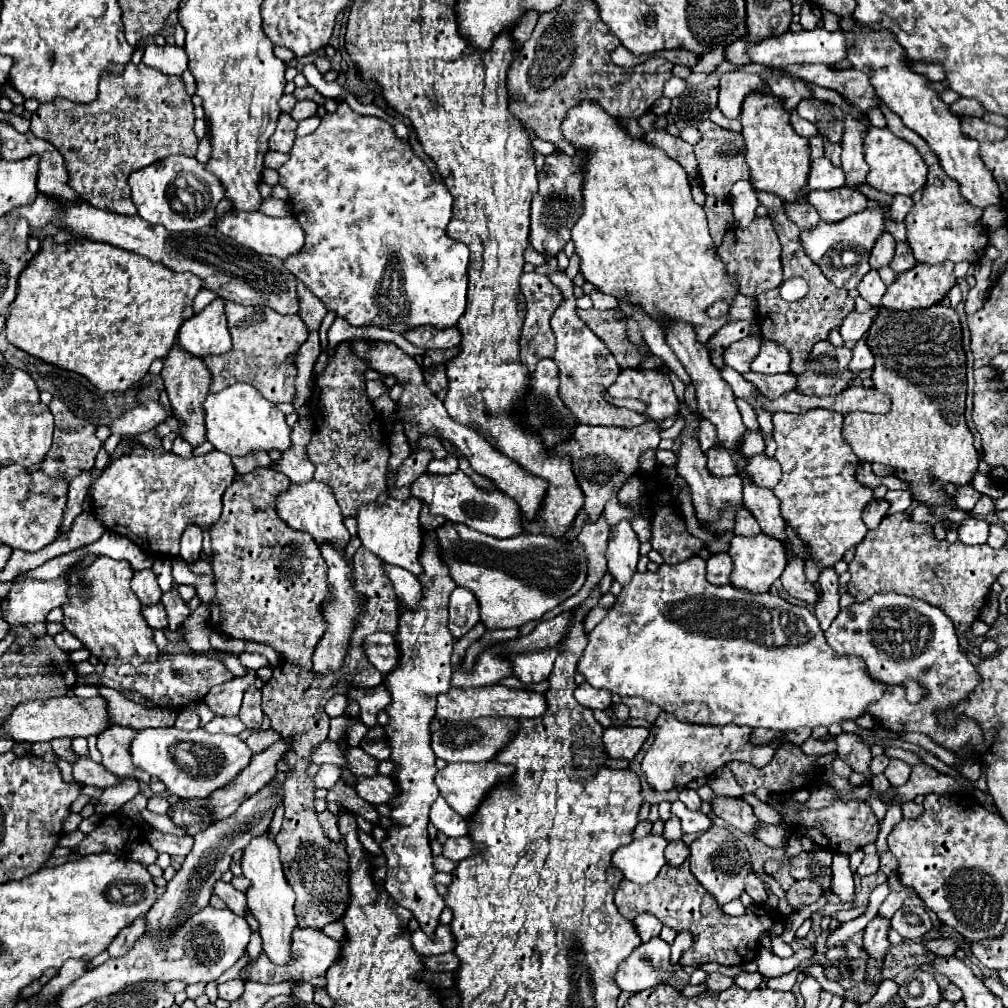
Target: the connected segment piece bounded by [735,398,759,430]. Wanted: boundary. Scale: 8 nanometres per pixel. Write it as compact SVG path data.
M737 398L735 402L737 402L737 406L739 406L739 412L741 412L741 416L743 416L743 424L745 424L749 430L753 430L753 428L759 428L755 410L753 410L753 408L751 408L751 406L749 406L745 400L741 400L741 398Z

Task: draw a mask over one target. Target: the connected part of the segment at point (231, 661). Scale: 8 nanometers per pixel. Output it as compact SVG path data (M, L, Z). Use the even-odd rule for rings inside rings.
M223 654L221 660L225 662L225 666L235 674L235 676L245 676L247 674L247 668L239 662L239 658L235 654Z

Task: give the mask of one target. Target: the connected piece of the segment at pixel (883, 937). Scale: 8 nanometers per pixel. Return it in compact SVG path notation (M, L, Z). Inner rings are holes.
M875 916L869 926L865 928L863 936L863 948L867 952L867 982L873 986L879 986L883 978L883 962L889 952L889 940L887 940L889 920L881 920L881 916Z

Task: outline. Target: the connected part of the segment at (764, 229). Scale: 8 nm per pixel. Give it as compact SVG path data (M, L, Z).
M755 218L747 228L729 228L729 232L723 236L723 244L717 248L717 254L725 262L727 270L739 276L739 292L745 296L755 298L761 292L781 286L783 282L781 246L769 218Z

